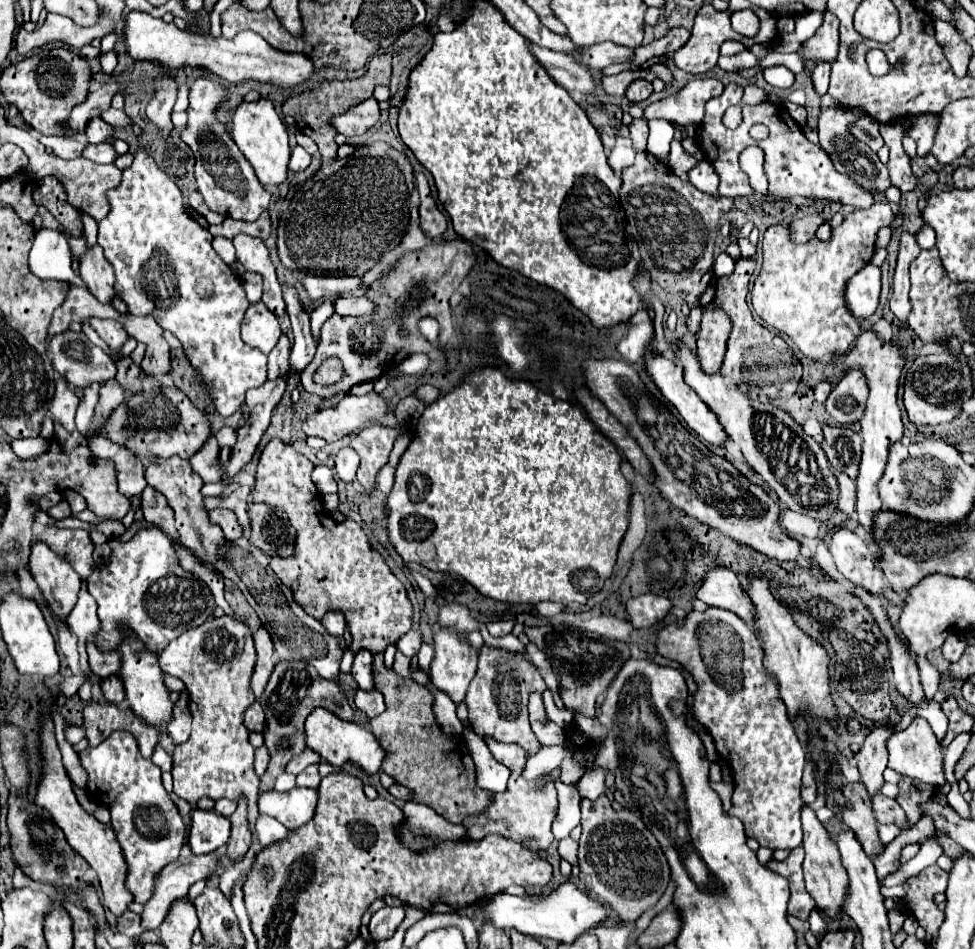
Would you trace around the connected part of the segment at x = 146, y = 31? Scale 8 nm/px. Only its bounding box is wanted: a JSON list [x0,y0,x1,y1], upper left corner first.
[120,11,316,89]

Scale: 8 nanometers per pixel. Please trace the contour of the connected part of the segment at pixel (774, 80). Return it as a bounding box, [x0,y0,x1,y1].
[764,65,794,89]

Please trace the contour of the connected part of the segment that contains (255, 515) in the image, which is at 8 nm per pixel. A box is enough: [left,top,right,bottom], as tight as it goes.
[248,505,294,557]

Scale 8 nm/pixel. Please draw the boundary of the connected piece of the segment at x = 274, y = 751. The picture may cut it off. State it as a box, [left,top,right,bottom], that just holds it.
[260,661,354,793]

